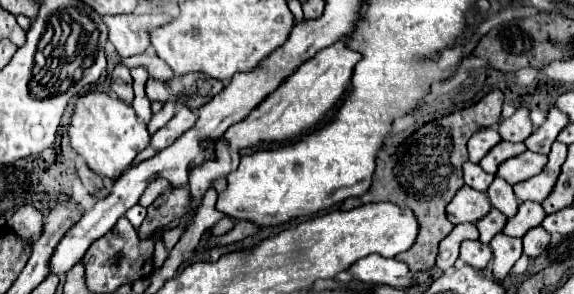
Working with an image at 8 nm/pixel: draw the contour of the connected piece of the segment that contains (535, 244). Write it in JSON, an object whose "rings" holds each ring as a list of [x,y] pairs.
{"rings":[[[538,226],[538,228],[532,228],[530,232],[526,232],[526,236],[522,240],[524,240],[524,254],[534,258],[548,246],[550,234],[542,226]]]}

